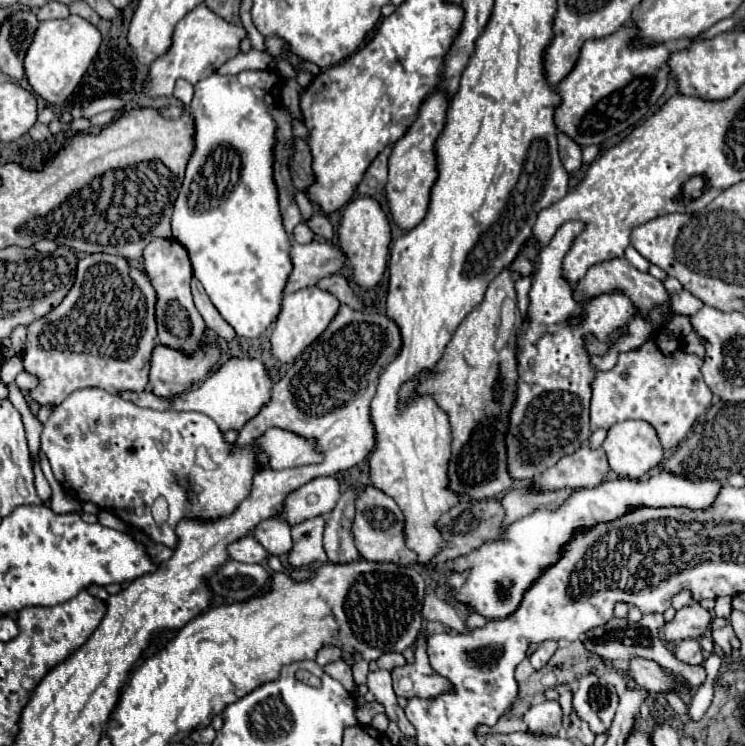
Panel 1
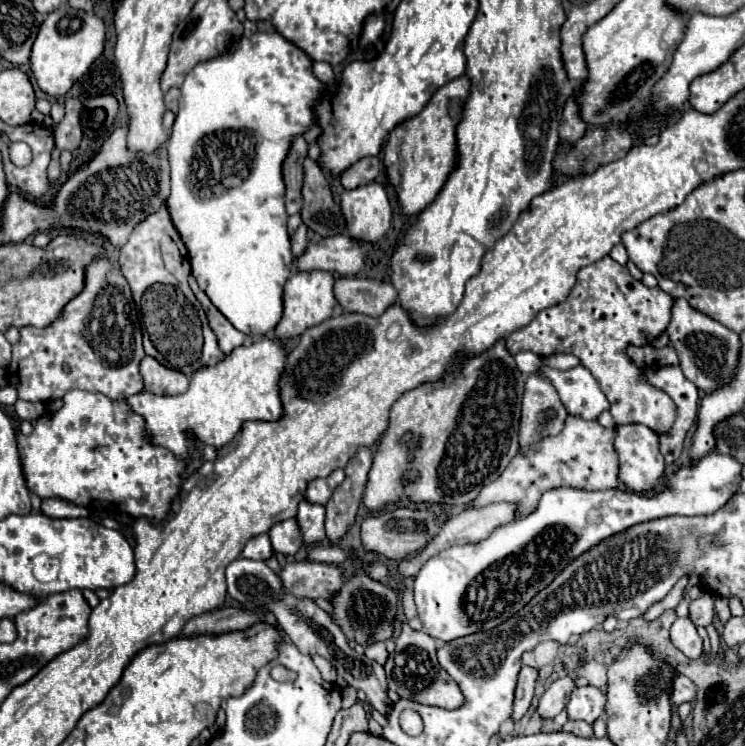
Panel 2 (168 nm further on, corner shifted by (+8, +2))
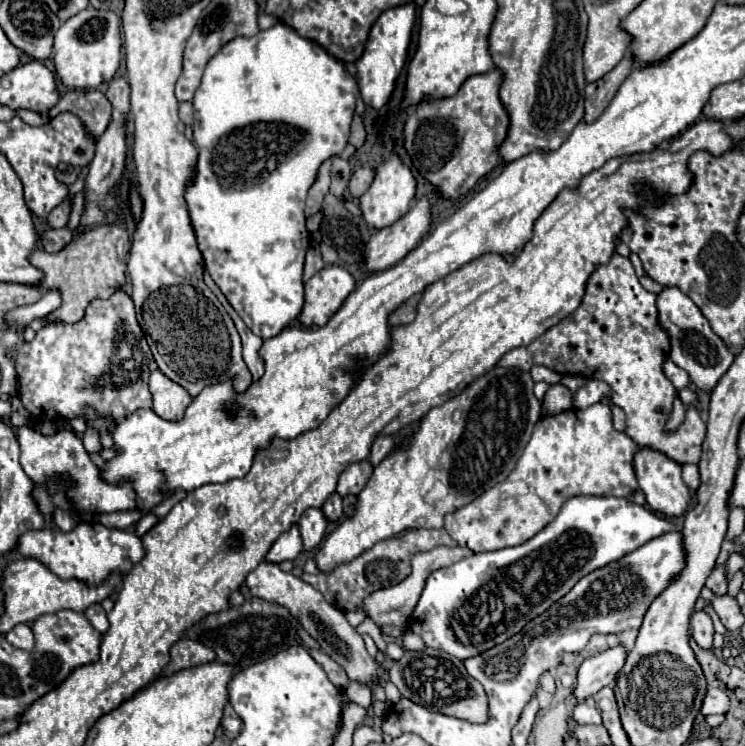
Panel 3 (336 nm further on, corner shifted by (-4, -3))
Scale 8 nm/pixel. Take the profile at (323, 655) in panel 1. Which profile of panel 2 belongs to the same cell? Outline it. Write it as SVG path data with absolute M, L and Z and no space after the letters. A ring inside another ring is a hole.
M236 559L226 567L226 583L228 583L228 595L242 603L242 605L260 605L266 603L268 609L276 615L280 627L290 637L290 641L300 649L304 655L322 655L338 669L338 673L348 681L348 685L362 689L368 697L368 703L372 709L388 717L392 709L392 701L388 699L388 681L384 667L376 661L370 661L366 655L358 655L354 649L348 647L348 641L340 627L332 621L332 617L322 611L312 599L298 599L290 593L282 591L280 577L268 569L264 561L252 561L252 559Z

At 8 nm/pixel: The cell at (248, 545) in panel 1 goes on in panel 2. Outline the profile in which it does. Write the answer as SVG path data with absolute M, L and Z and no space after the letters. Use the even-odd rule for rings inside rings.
M262 533L262 535L252 537L252 539L244 545L240 557L244 557L244 559L260 559L260 561L266 561L268 557L272 557L272 553L274 553L274 551L272 551L270 539L268 539L266 533Z

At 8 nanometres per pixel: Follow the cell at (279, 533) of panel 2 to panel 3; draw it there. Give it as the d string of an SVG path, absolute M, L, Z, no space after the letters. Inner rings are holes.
M308 508L300 516L298 524L300 524L300 534L302 534L302 540L304 540L304 548L314 550L322 542L326 526L328 526L328 520L324 518L322 508Z

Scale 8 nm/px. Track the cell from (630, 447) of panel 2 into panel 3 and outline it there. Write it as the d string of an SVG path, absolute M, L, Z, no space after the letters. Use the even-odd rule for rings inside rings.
M640 448L636 458L634 458L634 468L636 468L636 478L640 488L646 494L646 500L650 504L650 508L654 512L660 512L668 518L682 518L694 504L692 494L688 490L688 486L682 482L682 466L672 462L668 456L664 456L662 452L656 450L648 450L648 448Z

